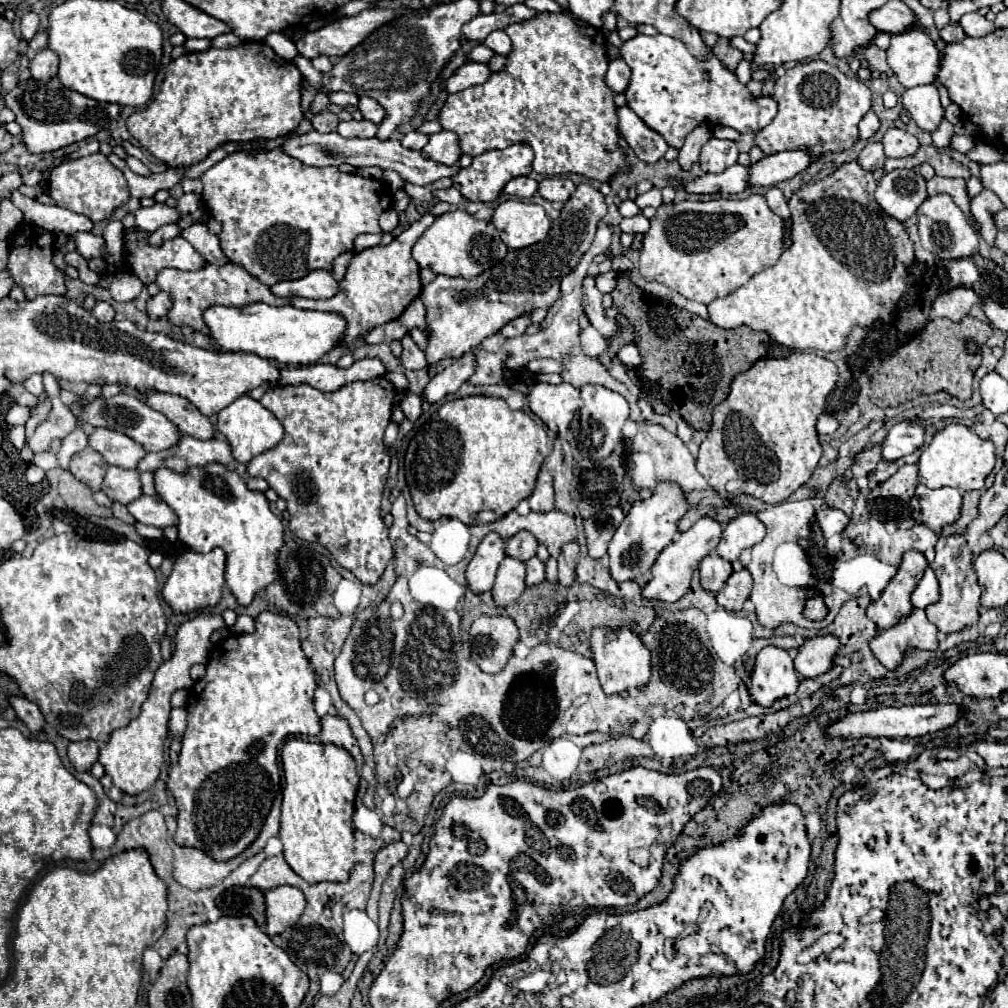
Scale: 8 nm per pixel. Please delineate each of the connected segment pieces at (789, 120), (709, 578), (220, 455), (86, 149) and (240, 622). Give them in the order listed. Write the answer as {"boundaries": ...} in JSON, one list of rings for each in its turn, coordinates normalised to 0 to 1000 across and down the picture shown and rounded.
{"boundaries":[[[[808,60],[780,69],[768,83],[766,97],[772,103],[768,119],[748,133],[748,143],[758,153],[776,149],[804,149],[806,161],[821,151],[835,151],[851,139],[851,121],[863,109],[863,87],[835,73],[829,65]]],[[[706,548],[706,550],[702,550],[696,558],[694,558],[694,581],[698,583],[698,585],[702,585],[702,587],[712,587],[716,581],[718,581],[718,577],[724,573],[724,569],[726,569],[726,562],[724,562],[724,558],[720,558],[720,556],[716,556],[710,548]]],[[[181,433],[179,438],[167,446],[161,448],[149,448],[139,458],[137,467],[153,467],[157,464],[167,464],[171,468],[185,468],[192,462],[204,462],[204,460],[222,460],[226,462],[230,458],[228,440],[222,437],[196,437],[190,433]]],[[[91,139],[91,141],[87,141],[85,145],[81,145],[81,147],[77,147],[77,149],[73,149],[71,153],[67,153],[63,159],[73,159],[73,157],[81,157],[81,155],[87,155],[87,153],[95,153],[97,151],[97,141],[95,139]]],[[[244,609],[236,611],[234,621],[230,623],[230,627],[232,629],[248,629],[248,627],[252,627],[252,615],[248,611],[244,611]]]]}

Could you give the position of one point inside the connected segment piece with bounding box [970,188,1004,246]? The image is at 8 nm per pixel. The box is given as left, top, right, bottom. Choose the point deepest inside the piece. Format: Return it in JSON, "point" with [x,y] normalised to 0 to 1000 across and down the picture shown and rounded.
{"point":[974,204]}

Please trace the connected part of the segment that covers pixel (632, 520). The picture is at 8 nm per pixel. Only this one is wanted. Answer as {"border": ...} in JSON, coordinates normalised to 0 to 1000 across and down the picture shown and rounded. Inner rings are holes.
{"border":[[[655,482],[651,490],[647,490],[643,496],[629,498],[627,506],[623,512],[617,516],[613,526],[609,528],[605,542],[603,542],[603,552],[605,552],[605,571],[611,577],[621,577],[621,575],[635,575],[641,571],[641,567],[647,563],[647,558],[651,558],[651,552],[659,542],[663,542],[671,528],[673,528],[673,516],[679,512],[683,506],[683,500],[679,496],[679,490],[671,486],[671,482]]]}

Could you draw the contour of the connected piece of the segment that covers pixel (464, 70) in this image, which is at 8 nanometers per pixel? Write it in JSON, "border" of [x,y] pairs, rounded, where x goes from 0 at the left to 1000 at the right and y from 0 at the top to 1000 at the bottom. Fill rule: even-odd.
{"border":[[[464,62],[464,63],[456,65],[446,77],[442,77],[442,79],[438,81],[438,85],[440,85],[440,89],[442,89],[444,93],[450,93],[450,91],[462,89],[464,85],[482,81],[482,79],[484,79],[484,73],[486,73],[486,67],[484,67],[482,63]]]}

